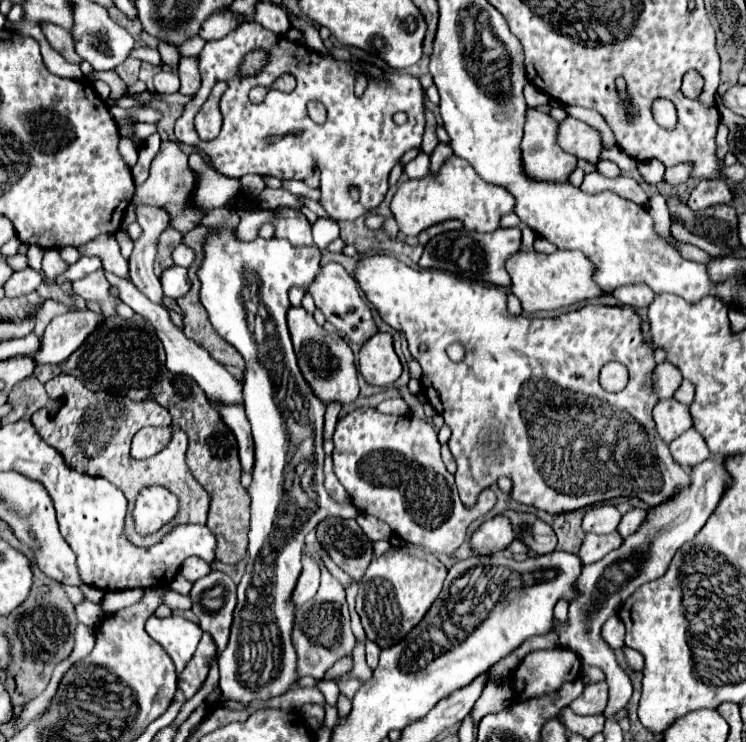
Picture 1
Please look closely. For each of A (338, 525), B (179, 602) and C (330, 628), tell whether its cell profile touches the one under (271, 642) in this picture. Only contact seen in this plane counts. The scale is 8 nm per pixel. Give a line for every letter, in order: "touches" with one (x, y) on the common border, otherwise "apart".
A: touches (336, 516)
B: apart
C: touches (293, 644)

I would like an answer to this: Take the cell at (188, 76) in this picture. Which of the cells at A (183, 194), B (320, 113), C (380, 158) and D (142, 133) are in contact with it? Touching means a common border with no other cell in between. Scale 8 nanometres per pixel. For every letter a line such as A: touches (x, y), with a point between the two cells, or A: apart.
A: apart
B: apart
C: touches (200, 76)
D: apart

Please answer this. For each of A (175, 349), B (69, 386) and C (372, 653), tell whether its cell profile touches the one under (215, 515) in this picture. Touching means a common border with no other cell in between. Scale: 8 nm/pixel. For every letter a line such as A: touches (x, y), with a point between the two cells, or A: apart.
A: touches (164, 362)
B: touches (186, 449)
C: apart

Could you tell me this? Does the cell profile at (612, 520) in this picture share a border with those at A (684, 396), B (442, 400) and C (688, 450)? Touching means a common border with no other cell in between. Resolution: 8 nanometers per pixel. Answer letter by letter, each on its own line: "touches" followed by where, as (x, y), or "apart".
A: apart
B: touches (597, 502)
C: apart

